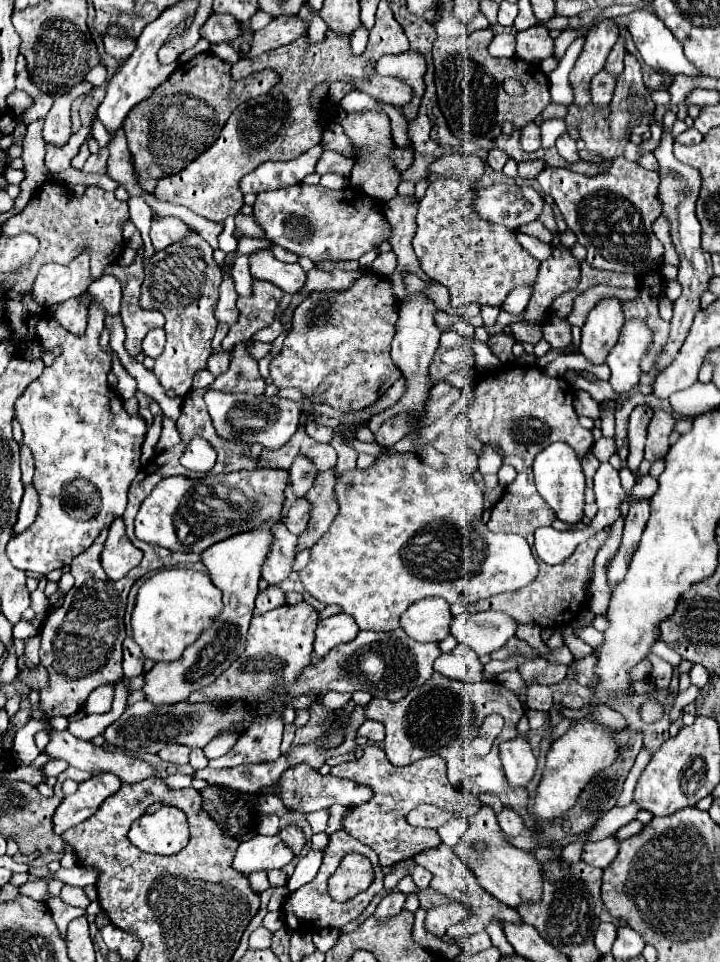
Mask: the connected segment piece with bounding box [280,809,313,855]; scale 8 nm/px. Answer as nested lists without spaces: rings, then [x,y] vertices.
[[[289,809],[288,813],[280,818],[280,829],[290,824],[299,825],[299,827],[303,829],[303,833],[305,833],[305,839],[307,839],[307,843],[305,843],[305,847],[303,847],[303,855],[305,855],[305,853],[309,851],[309,847],[311,847],[311,835],[313,835],[313,831],[311,831],[311,827],[309,827],[309,823],[307,823],[306,815],[299,813],[299,811]]]

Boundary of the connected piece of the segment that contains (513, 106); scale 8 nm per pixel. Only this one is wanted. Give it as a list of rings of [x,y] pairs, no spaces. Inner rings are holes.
[[[479,29],[469,33],[467,37],[459,39],[445,39],[437,37],[433,43],[433,61],[435,61],[435,85],[437,85],[437,97],[439,97],[439,107],[441,113],[447,119],[447,125],[455,137],[461,141],[473,143],[479,149],[493,149],[499,147],[503,149],[511,159],[515,161],[525,161],[525,159],[545,159],[551,167],[567,167],[569,171],[575,173],[585,173],[585,175],[597,175],[601,171],[607,171],[611,167],[611,161],[605,167],[597,167],[589,161],[575,161],[569,163],[563,157],[559,157],[557,149],[539,149],[533,155],[521,151],[519,147],[519,129],[537,119],[541,111],[551,103],[549,95],[549,79],[547,75],[533,63],[527,63],[519,59],[495,59],[487,53],[487,47],[493,39],[491,29]],[[507,77],[517,77],[521,85],[525,87],[525,97],[509,97],[503,89],[503,79]],[[509,121],[513,125],[511,135],[503,133],[503,123]]]

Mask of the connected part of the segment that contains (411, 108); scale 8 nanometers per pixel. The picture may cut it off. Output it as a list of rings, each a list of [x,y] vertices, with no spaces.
[[[409,49],[405,53],[399,53],[399,55],[383,55],[377,61],[377,73],[379,75],[397,77],[399,81],[407,83],[413,91],[411,103],[399,105],[399,111],[405,117],[405,121],[415,119],[415,115],[419,111],[419,103],[421,103],[423,91],[425,91],[425,85],[423,85],[425,71],[427,71],[427,67],[425,67],[423,55],[413,51],[413,49]]]

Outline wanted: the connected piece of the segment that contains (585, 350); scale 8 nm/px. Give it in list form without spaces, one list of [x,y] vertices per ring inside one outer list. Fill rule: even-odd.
[[[613,297],[597,303],[587,317],[585,327],[581,329],[581,355],[593,363],[603,365],[611,347],[617,343],[623,327],[623,309],[621,303]]]

